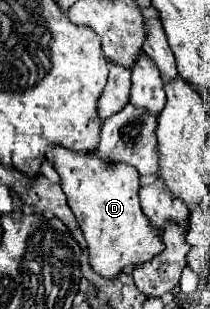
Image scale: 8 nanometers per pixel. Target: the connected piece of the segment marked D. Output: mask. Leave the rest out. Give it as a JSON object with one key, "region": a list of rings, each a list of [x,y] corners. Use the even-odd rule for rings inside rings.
{"region":[[[62,145],[52,147],[52,161],[60,173],[68,205],[88,241],[90,265],[96,273],[102,277],[116,277],[120,271],[130,273],[134,265],[152,259],[162,251],[162,233],[150,223],[138,201],[140,173],[136,167],[102,159],[98,151],[78,153]]]}

